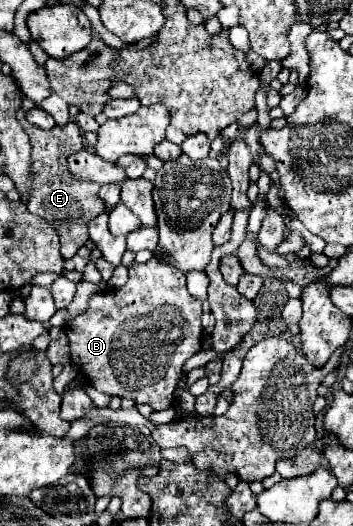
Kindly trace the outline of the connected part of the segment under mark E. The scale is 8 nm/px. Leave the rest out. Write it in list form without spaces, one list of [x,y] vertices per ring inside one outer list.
[[[24,98],[22,108],[16,114],[18,122],[30,136],[30,144],[32,144],[32,166],[30,166],[32,168],[32,190],[26,200],[26,208],[56,228],[56,232],[60,236],[62,256],[72,258],[76,254],[76,250],[80,246],[84,246],[84,242],[88,240],[86,222],[104,212],[104,202],[98,196],[98,190],[100,190],[98,184],[82,182],[82,180],[74,178],[68,170],[68,156],[76,154],[78,150],[84,148],[84,136],[82,136],[78,124],[68,122],[64,128],[54,126],[52,130],[40,130],[38,126],[28,124],[28,120],[25,118],[26,112],[34,106],[35,104],[30,99]]]

